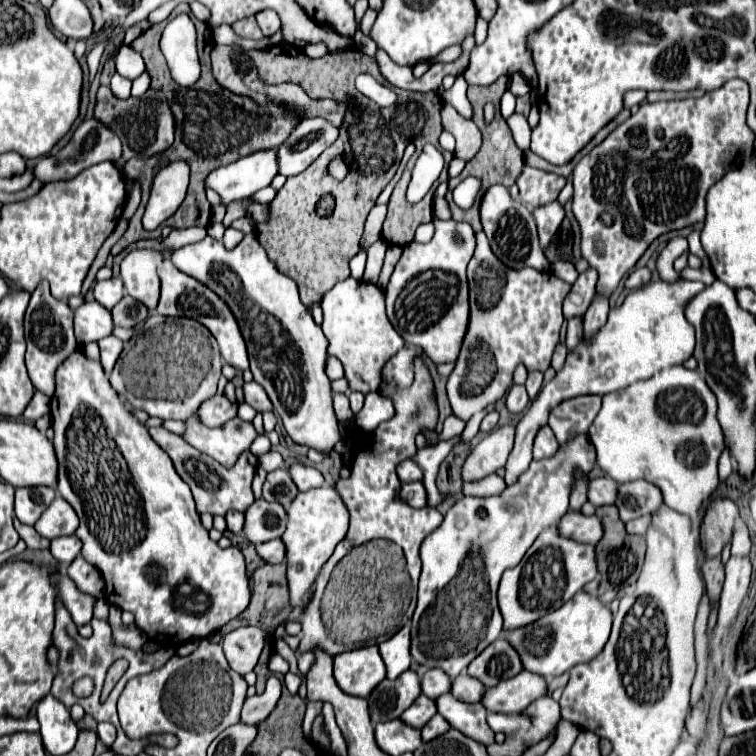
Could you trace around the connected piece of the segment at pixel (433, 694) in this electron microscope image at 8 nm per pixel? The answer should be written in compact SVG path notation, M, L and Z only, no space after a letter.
M432 668L422 676L422 692L428 698L438 698L440 694L448 694L448 686L450 686L452 678L448 674L444 674L440 668Z

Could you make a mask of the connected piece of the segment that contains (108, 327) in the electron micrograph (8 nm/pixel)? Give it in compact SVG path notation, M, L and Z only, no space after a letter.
M88 300L74 310L74 332L78 344L88 344L112 336L112 330L114 322L110 310L100 306L96 300Z

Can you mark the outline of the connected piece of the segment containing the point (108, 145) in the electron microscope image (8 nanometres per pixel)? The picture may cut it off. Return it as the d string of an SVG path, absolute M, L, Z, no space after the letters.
M86 118L76 128L76 132L74 132L72 140L68 142L68 146L64 146L58 154L42 158L42 160L36 162L36 166L34 166L34 178L38 178L44 184L46 182L54 182L54 180L68 180L68 178L74 178L76 174L80 174L82 170L86 170L88 166L100 164L104 160L114 160L114 158L118 160L120 152L122 152L122 144L120 144L118 134L114 134L108 126L100 124L100 120Z

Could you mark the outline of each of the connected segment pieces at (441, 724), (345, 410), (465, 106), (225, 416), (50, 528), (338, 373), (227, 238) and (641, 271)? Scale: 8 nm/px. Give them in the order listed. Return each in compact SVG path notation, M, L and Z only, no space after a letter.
M438 714L422 728L422 738L424 738L424 742L428 742L432 738L438 738L440 734L446 734L448 730L450 730L448 722L444 722L444 718L440 718L440 714Z
M334 394L334 410L336 410L336 416L340 420L350 420L354 416L352 410L350 410L348 398L344 394Z
M458 76L456 82L454 82L454 86L442 94L442 100L448 102L448 104L452 104L464 118L472 120L474 110L472 110L472 104L468 102L468 98L466 98L466 88L468 88L466 80L462 76Z
M216 394L208 398L208 402L202 402L196 416L200 418L200 422L204 422L204 426L216 428L236 416L236 406L230 404L224 394Z
M56 496L54 502L44 510L44 514L40 516L40 520L36 522L34 528L44 538L52 540L52 538L74 534L76 526L78 526L76 512L72 510L72 506L68 502L64 502L64 498Z
M332 356L328 358L328 362L326 362L326 374L328 374L330 380L338 380L338 378L344 376L344 368L340 366L338 358L332 358Z
M228 228L226 230L226 234L224 234L224 246L226 248L234 248L234 246L238 246L240 242L242 242L242 238L244 238L244 232L240 232L240 230L234 230L234 228Z
M638 268L626 280L626 288L632 288L634 290L634 288L640 288L640 286L644 286L648 282L652 282L652 272L648 268Z

